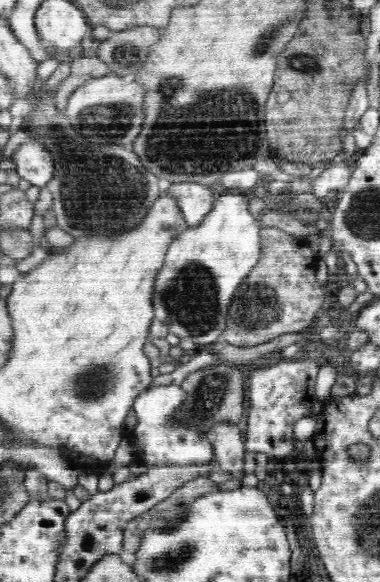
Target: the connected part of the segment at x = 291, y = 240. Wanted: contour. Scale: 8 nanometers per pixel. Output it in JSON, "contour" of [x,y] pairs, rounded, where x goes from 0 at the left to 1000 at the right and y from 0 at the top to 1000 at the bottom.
{"contour":[[[689,392],[684,447],[611,512],[611,522],[595,546],[603,567],[597,564],[589,567],[582,582],[613,595],[661,596],[708,588],[742,574],[803,570],[803,564],[829,550],[855,512],[850,493],[834,486],[829,473],[837,454],[824,454],[818,447],[824,447],[818,426],[797,416],[797,407],[774,407],[732,392]]]}

